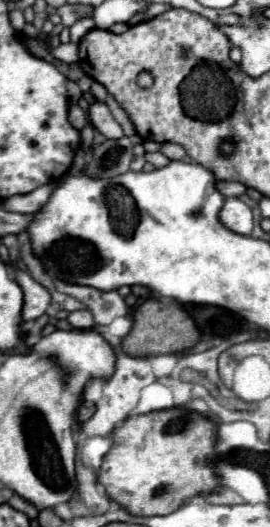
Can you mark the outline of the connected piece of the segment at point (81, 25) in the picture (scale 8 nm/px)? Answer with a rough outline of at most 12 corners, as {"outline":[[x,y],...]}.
{"outline":[[80,19],[70,27],[70,41],[78,43],[90,29],[92,19]]}

